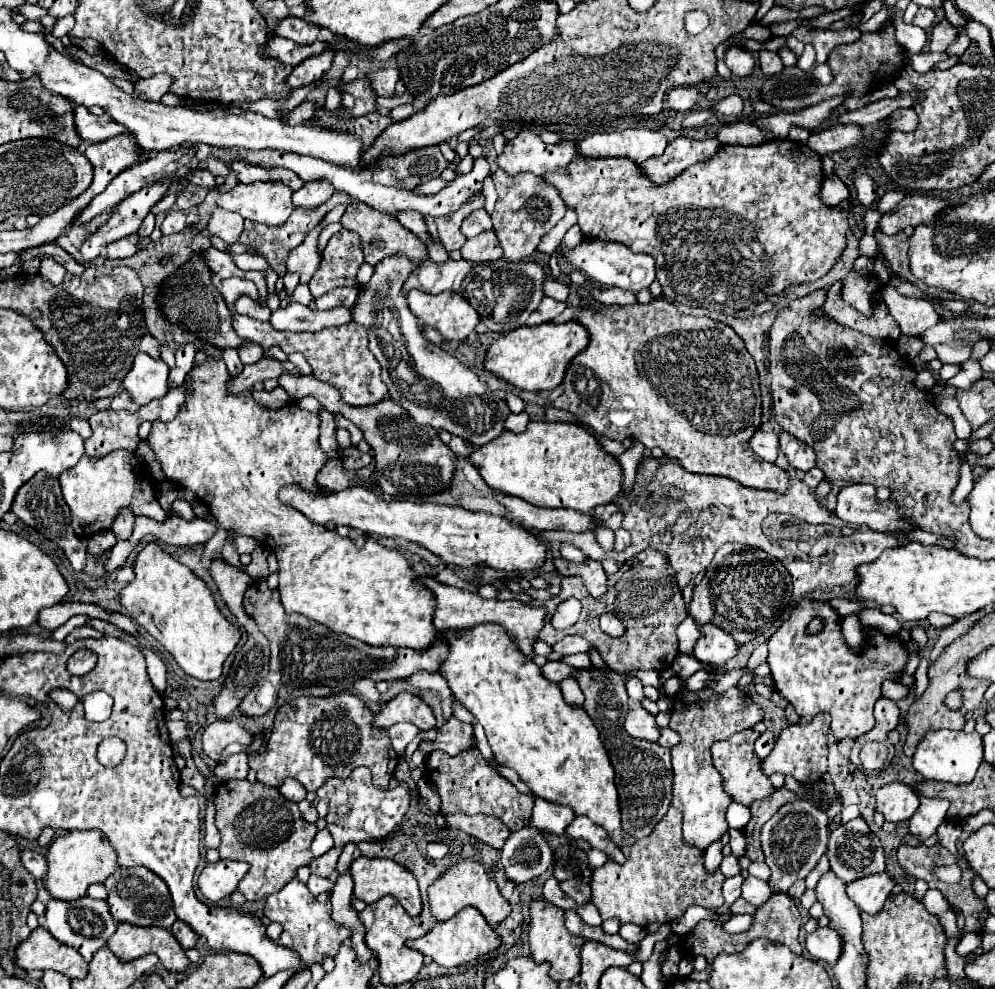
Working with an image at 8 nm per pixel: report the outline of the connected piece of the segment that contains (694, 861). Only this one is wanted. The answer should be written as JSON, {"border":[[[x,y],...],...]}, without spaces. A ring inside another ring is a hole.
{"border":[[[670,806],[670,810],[666,812],[666,818],[662,818],[662,822],[658,822],[658,826],[654,826],[650,836],[634,842],[630,858],[624,864],[616,864],[616,862],[608,860],[604,866],[596,868],[592,872],[590,886],[592,886],[592,904],[600,910],[602,920],[616,918],[620,924],[632,922],[632,924],[646,928],[648,924],[654,924],[654,922],[668,924],[668,922],[680,918],[684,914],[684,910],[692,904],[700,904],[702,908],[708,908],[708,910],[720,908],[724,904],[722,890],[720,890],[722,882],[724,882],[724,874],[720,870],[716,870],[714,874],[708,874],[702,864],[702,852],[696,846],[684,844],[682,812],[676,810],[674,806]]]}

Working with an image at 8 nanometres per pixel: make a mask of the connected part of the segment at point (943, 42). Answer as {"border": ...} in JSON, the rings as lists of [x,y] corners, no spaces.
{"border":[[[942,20],[932,28],[932,42],[930,42],[930,52],[946,52],[950,44],[956,42],[960,34],[960,28],[950,24],[948,20]]]}

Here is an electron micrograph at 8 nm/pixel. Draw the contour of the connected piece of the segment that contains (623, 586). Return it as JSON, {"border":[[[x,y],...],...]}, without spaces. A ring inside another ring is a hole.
{"border":[[[644,550],[632,560],[624,562],[616,574],[608,576],[608,592],[602,598],[594,598],[582,588],[582,616],[572,628],[568,628],[566,632],[556,632],[546,620],[538,638],[546,644],[554,644],[566,634],[578,634],[586,638],[596,650],[600,650],[604,662],[618,674],[626,674],[632,670],[666,670],[678,654],[676,626],[686,616],[688,610],[676,584],[674,568],[662,552]],[[606,612],[612,612],[626,624],[626,632],[622,638],[610,638],[600,630],[598,620]]]}

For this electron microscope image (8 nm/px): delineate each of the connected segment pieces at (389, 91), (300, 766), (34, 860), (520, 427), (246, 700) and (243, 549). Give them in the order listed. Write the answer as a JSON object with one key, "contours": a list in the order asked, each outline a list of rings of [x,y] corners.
{"contours":[[[[384,68],[384,70],[378,70],[374,74],[368,74],[368,80],[372,80],[374,84],[374,92],[378,96],[388,96],[392,98],[396,94],[394,86],[396,86],[396,80],[398,80],[398,70],[392,70],[392,68]]],[[[334,694],[326,698],[302,696],[294,698],[288,704],[282,704],[276,712],[270,740],[266,744],[266,752],[258,756],[250,756],[248,764],[256,770],[256,778],[268,786],[280,786],[286,778],[296,778],[306,790],[318,790],[328,778],[346,778],[356,766],[366,766],[372,772],[372,784],[380,790],[388,788],[388,782],[398,764],[398,754],[394,752],[390,738],[384,730],[372,726],[374,714],[366,708],[366,704],[354,694]]],[[[22,850],[22,864],[26,866],[26,870],[36,878],[42,880],[44,872],[46,872],[46,862],[44,856],[36,850]]],[[[526,412],[522,414],[510,414],[508,420],[506,420],[506,430],[512,430],[512,432],[524,432],[526,426],[530,422],[530,416]]],[[[252,690],[252,692],[248,692],[244,698],[242,698],[242,702],[240,702],[240,706],[238,706],[238,710],[240,712],[244,712],[246,716],[262,716],[262,714],[266,714],[268,712],[268,708],[264,708],[264,706],[260,706],[260,704],[256,704],[256,692]]],[[[236,536],[234,542],[236,542],[240,554],[250,554],[258,546],[258,542],[254,538],[246,538],[246,536]]]]}

